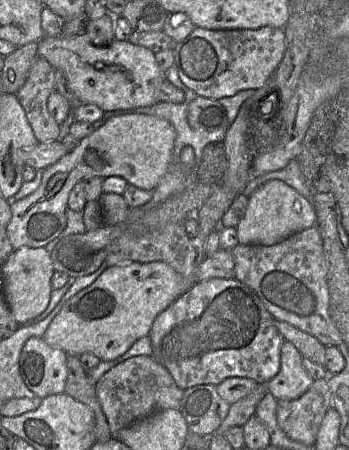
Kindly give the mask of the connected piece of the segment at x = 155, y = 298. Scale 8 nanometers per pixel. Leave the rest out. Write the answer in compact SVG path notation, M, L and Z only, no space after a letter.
M219 249L212 255L207 255L199 265L196 273L187 277L177 273L162 261L131 262L108 267L91 285L82 289L62 306L49 324L43 339L48 345L62 349L67 354L80 356L83 353L92 353L100 360L116 360L136 340L148 336L157 315L174 300L196 283L211 278L234 278L234 258L231 251Z

